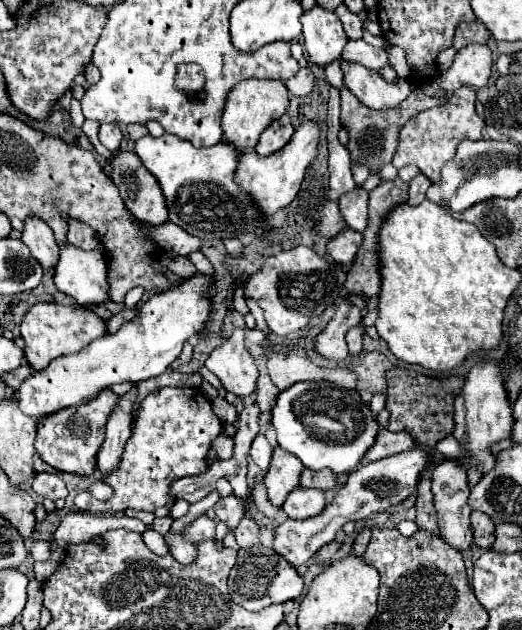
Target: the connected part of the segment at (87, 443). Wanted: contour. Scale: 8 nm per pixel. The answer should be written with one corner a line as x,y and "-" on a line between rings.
104,390
100,398
88,402
86,406
78,406
78,410
62,410
62,414
54,414
54,418
46,418
46,422
40,422
36,436
38,456
60,472
90,476
96,468
96,454
104,442
106,422
116,410
118,400
118,394
114,394
112,390

